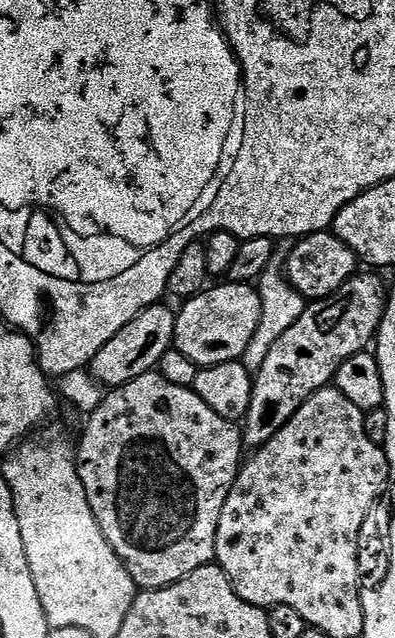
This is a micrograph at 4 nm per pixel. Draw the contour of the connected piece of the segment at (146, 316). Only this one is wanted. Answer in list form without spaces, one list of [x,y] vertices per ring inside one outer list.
[[[165,305],[149,306],[139,312],[139,316],[135,316],[127,328],[119,328],[119,332],[115,332],[115,336],[111,336],[111,340],[107,340],[99,352],[95,352],[91,373],[102,387],[122,386],[160,367],[162,356],[174,345],[173,333],[177,323],[174,307]]]

